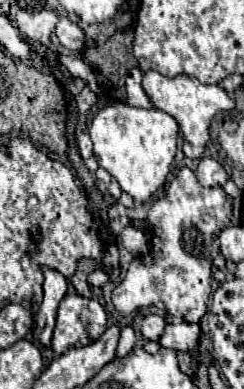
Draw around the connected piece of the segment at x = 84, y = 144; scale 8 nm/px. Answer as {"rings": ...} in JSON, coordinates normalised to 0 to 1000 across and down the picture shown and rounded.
{"rings":[[[336,339],[336,344],[311,350],[311,365],[320,365],[328,401],[336,401],[344,422],[361,427],[361,437],[369,437],[369,442],[393,442],[393,437],[402,437],[402,422],[393,422],[385,396],[377,396],[377,360],[369,360],[369,350],[361,350],[352,339]]]}

